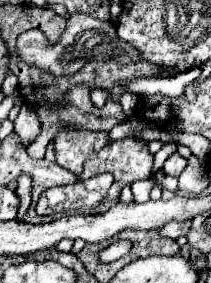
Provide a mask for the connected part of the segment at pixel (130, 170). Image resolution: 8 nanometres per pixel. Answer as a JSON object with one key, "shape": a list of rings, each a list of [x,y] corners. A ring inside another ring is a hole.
{"shape":[[[122,138],[122,140],[116,140],[116,142],[110,142],[106,144],[102,150],[94,152],[88,156],[88,160],[84,162],[84,172],[82,172],[82,178],[90,178],[94,174],[102,174],[102,172],[110,172],[114,176],[114,182],[108,190],[108,196],[106,200],[100,204],[100,208],[96,210],[86,210],[84,215],[96,214],[97,212],[106,212],[112,204],[118,202],[120,198],[120,190],[126,186],[126,184],[132,184],[136,180],[144,180],[150,176],[150,168],[152,168],[152,154],[148,152],[148,146],[144,142],[138,142],[134,138]]]}

